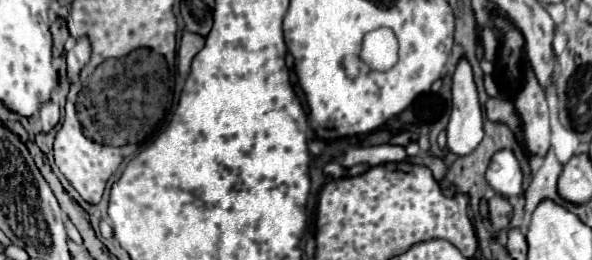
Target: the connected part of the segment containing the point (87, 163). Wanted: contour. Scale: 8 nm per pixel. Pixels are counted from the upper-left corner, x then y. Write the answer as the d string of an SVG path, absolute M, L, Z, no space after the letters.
M67 102L67 106L65 106L65 122L55 136L53 152L55 152L55 164L61 170L61 174L71 182L71 186L81 194L81 198L91 204L97 204L101 200L107 180L111 178L111 174L117 172L119 164L123 162L123 154L119 148L95 144L93 140L83 136L73 102Z

